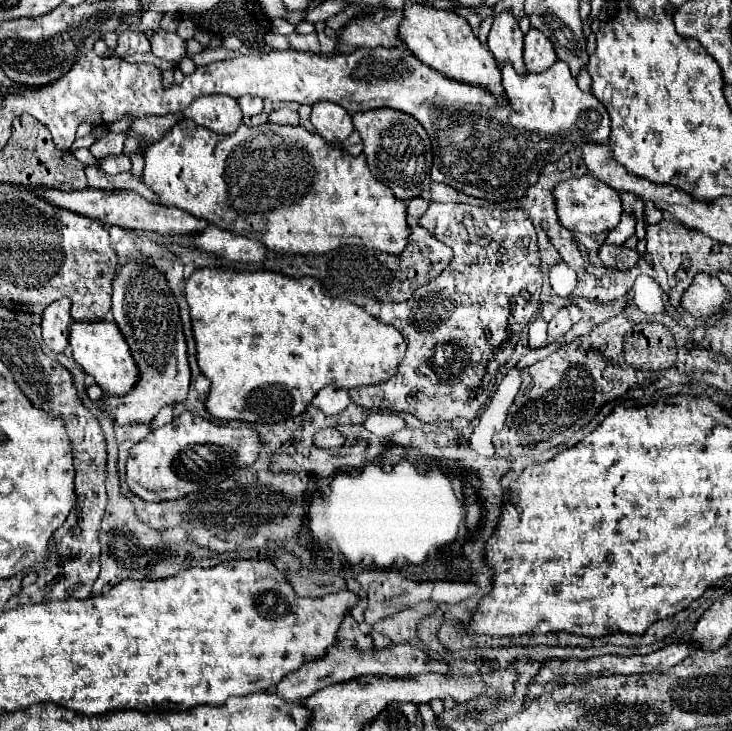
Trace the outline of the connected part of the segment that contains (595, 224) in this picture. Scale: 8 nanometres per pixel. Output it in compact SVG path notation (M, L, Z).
M573 176L569 180L561 180L553 186L555 196L555 208L559 216L559 224L567 230L581 232L581 234L601 234L609 232L619 224L621 218L621 198L617 190L603 184L601 180L595 180L595 176Z

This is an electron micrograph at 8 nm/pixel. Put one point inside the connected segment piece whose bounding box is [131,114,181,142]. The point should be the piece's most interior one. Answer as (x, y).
(151, 128)

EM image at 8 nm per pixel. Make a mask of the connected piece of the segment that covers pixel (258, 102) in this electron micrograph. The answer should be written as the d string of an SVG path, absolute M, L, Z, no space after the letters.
M241 96L237 102L245 116L255 116L263 110L263 100L259 96Z

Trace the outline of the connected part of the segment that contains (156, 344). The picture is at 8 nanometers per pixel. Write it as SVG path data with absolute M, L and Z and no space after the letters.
M129 258L117 270L113 280L111 310L119 330L131 346L141 378L129 394L107 398L105 408L115 414L115 422L121 426L149 424L163 406L183 402L189 392L191 370L187 362L187 340L183 334L179 304L159 268L145 260Z

